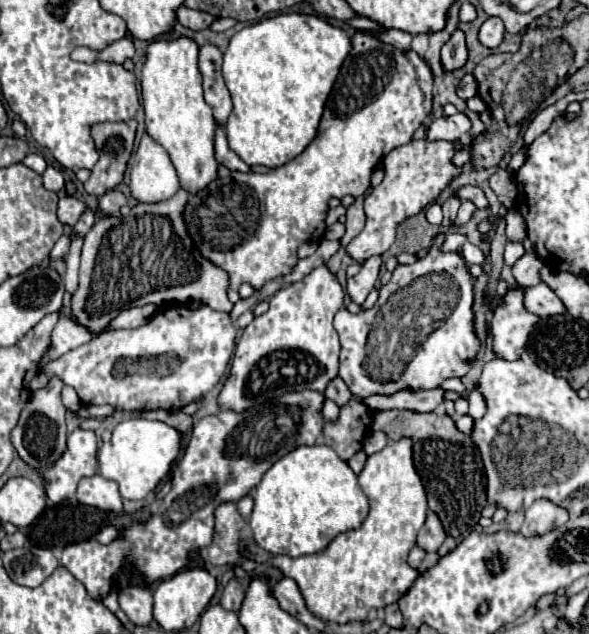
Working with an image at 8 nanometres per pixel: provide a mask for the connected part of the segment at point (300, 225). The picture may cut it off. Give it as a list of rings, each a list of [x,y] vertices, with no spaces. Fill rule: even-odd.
[[[357,30],[357,32],[353,34],[353,38],[351,38],[351,44],[353,44],[353,50],[351,50],[349,56],[345,58],[345,62],[343,62],[343,66],[341,66],[341,72],[339,72],[339,76],[337,76],[337,80],[335,80],[335,86],[333,86],[333,90],[331,90],[327,102],[325,102],[325,110],[323,110],[323,116],[321,116],[319,132],[317,132],[317,136],[313,138],[313,142],[311,142],[297,158],[293,158],[291,162],[287,162],[287,164],[283,164],[283,166],[279,166],[279,168],[273,168],[264,174],[255,172],[243,174],[241,174],[241,172],[231,172],[227,178],[217,178],[217,180],[213,180],[201,194],[199,194],[199,192],[197,192],[197,194],[191,194],[189,200],[187,200],[187,206],[185,206],[185,210],[183,210],[183,220],[185,220],[185,226],[187,226],[189,238],[193,240],[193,244],[197,246],[197,250],[201,252],[203,258],[207,258],[211,264],[219,266],[221,270],[225,270],[225,272],[229,274],[229,288],[233,288],[233,290],[237,290],[241,284],[251,284],[253,290],[259,290],[265,282],[289,274],[289,272],[295,268],[297,260],[299,260],[299,258],[297,258],[297,248],[299,248],[303,242],[321,242],[321,240],[323,240],[321,236],[325,234],[325,228],[327,228],[327,226],[325,226],[325,216],[327,216],[327,210],[329,210],[329,206],[327,206],[329,198],[343,198],[343,196],[347,196],[347,194],[353,194],[353,196],[357,198],[357,196],[365,194],[367,188],[371,186],[371,182],[369,182],[369,180],[371,180],[371,174],[373,174],[373,170],[377,168],[377,164],[381,162],[383,154],[389,154],[393,148],[407,144],[407,142],[413,138],[413,132],[421,126],[423,118],[431,112],[431,96],[433,96],[433,94],[431,94],[431,90],[433,90],[431,69],[425,60],[414,50],[407,52],[397,50],[395,46],[377,40],[371,32],[365,32],[365,30]]]

